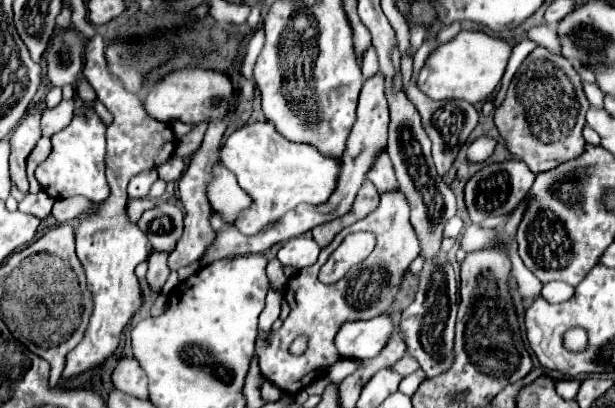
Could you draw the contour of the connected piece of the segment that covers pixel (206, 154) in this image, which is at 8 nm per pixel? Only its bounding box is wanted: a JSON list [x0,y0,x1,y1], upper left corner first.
[168,119,226,271]

